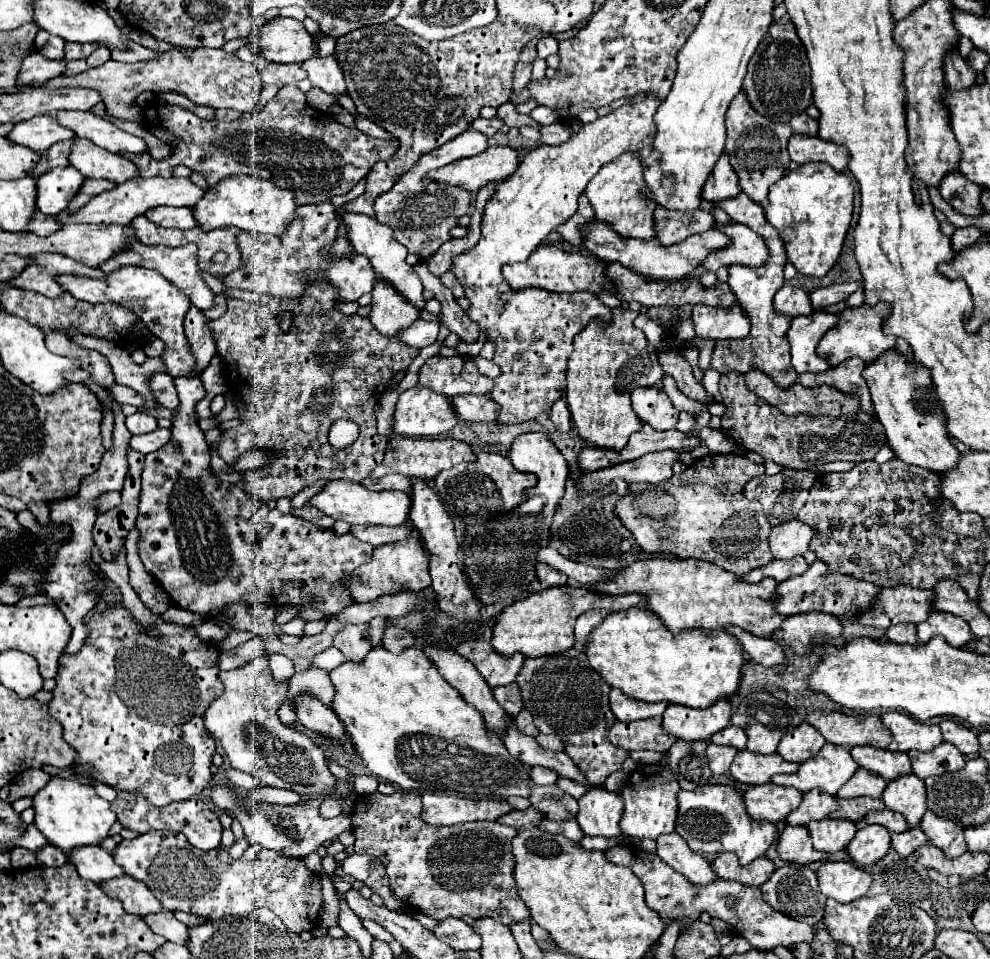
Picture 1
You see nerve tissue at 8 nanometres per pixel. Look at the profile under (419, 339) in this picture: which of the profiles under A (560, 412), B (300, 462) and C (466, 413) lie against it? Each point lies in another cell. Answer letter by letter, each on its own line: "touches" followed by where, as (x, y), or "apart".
A: apart
B: touches (408, 344)
C: apart

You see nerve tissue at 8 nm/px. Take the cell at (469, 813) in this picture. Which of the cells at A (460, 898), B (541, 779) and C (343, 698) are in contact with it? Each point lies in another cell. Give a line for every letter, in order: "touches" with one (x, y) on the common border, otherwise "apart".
A: touches (448, 825)
B: apart
C: touches (463, 796)

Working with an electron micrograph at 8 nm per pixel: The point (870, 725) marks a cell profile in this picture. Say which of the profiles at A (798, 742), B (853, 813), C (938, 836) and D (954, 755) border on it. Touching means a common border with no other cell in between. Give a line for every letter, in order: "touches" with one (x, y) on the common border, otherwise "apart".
A: touches (816, 729)
B: apart
C: apart
D: apart

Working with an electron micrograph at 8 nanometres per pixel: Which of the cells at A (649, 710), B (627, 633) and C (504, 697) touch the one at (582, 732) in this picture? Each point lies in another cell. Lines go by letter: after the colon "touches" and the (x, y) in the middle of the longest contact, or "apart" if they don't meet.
A: touches (609, 705)
B: touches (596, 669)
C: touches (519, 694)

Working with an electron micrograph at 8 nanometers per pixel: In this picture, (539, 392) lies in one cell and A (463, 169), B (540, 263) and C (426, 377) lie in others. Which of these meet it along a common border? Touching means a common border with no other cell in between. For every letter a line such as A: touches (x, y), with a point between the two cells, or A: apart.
A: touches (512, 172)
B: touches (537, 287)
C: touches (491, 387)

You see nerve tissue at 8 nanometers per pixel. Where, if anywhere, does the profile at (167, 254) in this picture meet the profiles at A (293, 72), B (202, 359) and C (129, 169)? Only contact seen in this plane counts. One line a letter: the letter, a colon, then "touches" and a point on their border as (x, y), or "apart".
A: apart
B: touches (197, 307)
C: apart

